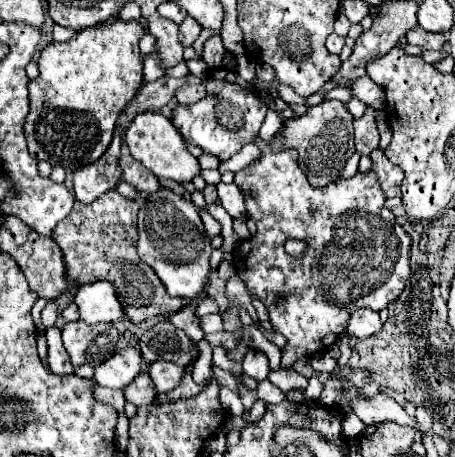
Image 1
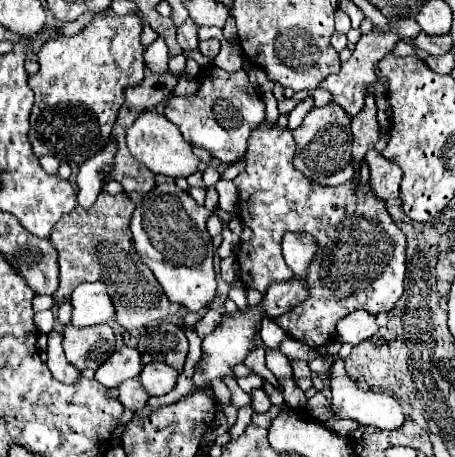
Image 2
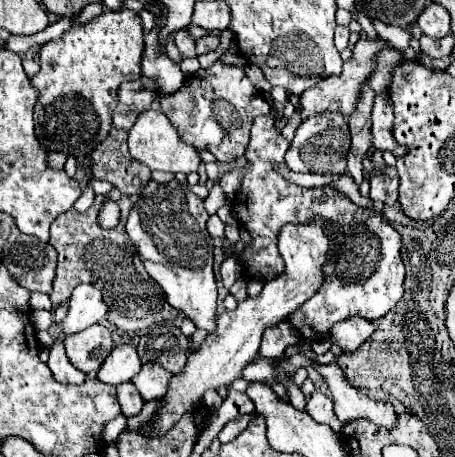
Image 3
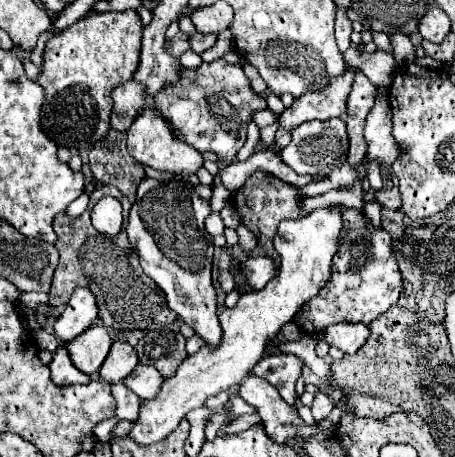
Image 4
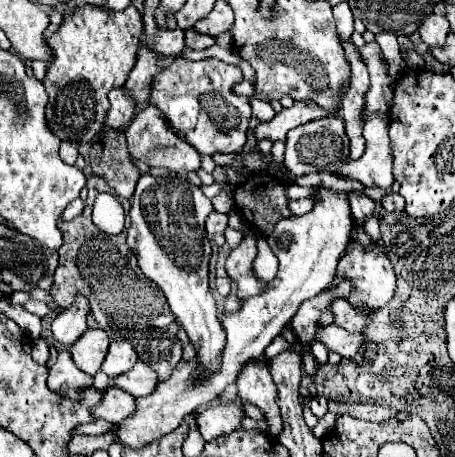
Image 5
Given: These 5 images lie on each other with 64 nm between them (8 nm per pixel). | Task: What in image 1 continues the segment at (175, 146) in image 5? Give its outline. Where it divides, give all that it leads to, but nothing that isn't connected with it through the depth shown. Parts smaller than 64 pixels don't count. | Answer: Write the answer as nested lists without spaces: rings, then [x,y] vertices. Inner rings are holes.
[[[144,112],[138,114],[128,130],[124,132],[124,140],[130,148],[130,154],[142,162],[150,172],[154,172],[158,178],[172,178],[176,182],[190,182],[196,174],[200,174],[200,164],[198,158],[194,158],[180,132],[172,124],[170,118],[158,114],[158,112]]]

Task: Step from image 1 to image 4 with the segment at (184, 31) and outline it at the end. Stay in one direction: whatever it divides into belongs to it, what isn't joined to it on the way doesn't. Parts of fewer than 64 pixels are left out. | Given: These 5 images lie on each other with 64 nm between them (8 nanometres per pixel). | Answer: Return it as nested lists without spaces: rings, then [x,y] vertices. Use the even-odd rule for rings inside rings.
[[[178,32],[176,34],[176,38],[172,38],[172,40],[168,40],[166,44],[164,44],[164,50],[170,54],[170,56],[180,56],[184,50],[188,50],[190,48],[190,44],[188,44],[188,36],[184,34],[184,32]]]

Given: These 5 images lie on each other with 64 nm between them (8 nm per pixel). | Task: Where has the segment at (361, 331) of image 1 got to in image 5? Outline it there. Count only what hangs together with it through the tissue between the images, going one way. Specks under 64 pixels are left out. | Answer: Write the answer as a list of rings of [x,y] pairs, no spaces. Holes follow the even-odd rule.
[[[319,326],[316,335],[317,339],[328,348],[328,352],[336,352],[342,358],[354,358],[356,350],[362,344],[360,334],[348,334],[338,326]]]

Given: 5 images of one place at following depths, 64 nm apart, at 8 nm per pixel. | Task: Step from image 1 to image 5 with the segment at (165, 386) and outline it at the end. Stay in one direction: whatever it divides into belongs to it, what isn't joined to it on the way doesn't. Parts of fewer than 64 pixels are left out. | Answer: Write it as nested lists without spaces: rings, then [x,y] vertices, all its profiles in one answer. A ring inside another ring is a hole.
[[[138,362],[130,372],[124,372],[112,380],[114,388],[122,388],[132,396],[146,396],[156,386],[156,374],[148,368],[148,364]]]

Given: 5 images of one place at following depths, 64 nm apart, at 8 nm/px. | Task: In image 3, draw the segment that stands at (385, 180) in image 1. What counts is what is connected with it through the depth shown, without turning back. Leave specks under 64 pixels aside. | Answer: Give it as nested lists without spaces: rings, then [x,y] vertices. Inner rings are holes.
[[[364,158],[364,170],[370,174],[369,197],[378,203],[394,206],[398,202],[398,173],[395,166],[386,166],[381,168],[379,173],[371,176],[373,165],[370,164],[370,158]],[[388,192],[388,194],[384,194]]]

